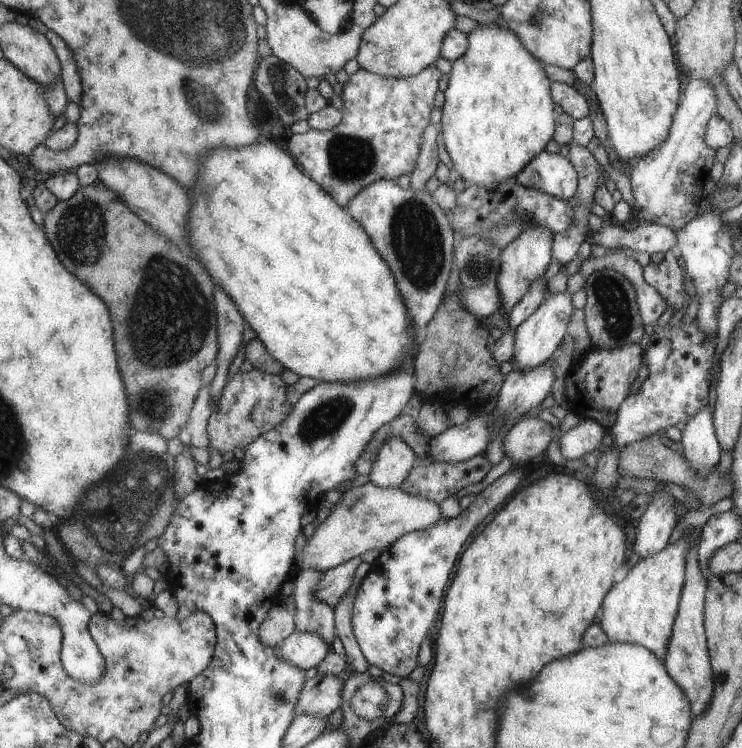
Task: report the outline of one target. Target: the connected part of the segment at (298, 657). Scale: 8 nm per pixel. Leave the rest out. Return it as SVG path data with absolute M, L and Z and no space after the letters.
M294 631L277 647L283 659L305 672L318 667L332 651L328 642L313 631Z

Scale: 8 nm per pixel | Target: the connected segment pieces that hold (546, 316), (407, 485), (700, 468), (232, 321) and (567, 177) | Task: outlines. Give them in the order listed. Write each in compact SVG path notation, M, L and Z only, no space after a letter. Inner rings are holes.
M569 290L558 292L553 296L548 296L538 309L524 320L515 330L515 352L511 360L514 361L514 371L528 371L533 367L539 367L540 364L546 363L554 352L562 345L562 340L568 330L568 322L574 314L574 306L572 306L572 294Z
M486 452L460 463L417 464L399 488L407 494L423 497L440 505L463 488L482 482L490 468L493 466Z
M705 405L698 414L686 421L681 442L684 445L683 454L694 472L708 475L714 471L720 459L722 446L715 432L714 414L709 405Z
M216 286L214 292L216 292L215 308L218 310L219 322L219 355L215 359L218 372L209 386L212 410L219 406L222 390L228 383L228 369L242 344L245 321L236 302L220 286Z
M544 150L514 180L523 186L568 201L578 191L579 174L568 156L564 158L560 153L550 154Z

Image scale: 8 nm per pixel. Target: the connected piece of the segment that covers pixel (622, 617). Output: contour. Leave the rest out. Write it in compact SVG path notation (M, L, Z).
M702 527L686 530L676 544L668 544L667 548L664 548L656 555L647 558L640 557L640 560L630 570L624 570L621 580L618 580L603 603L600 626L602 626L611 641L645 647L654 652L662 661L665 661L668 648L670 648L671 637L674 635L675 620L678 618L679 601L682 599L683 587L686 583L687 555L692 546L699 541L702 530Z

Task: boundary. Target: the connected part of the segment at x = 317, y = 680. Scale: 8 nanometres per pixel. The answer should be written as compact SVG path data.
M320 676L310 678L304 684L296 706L296 716L309 713L325 719L342 704L345 682L337 676Z

